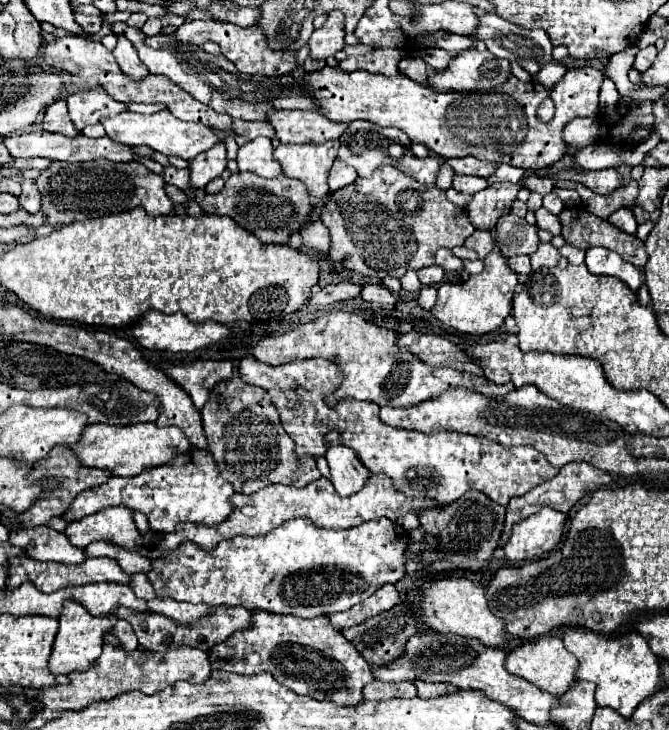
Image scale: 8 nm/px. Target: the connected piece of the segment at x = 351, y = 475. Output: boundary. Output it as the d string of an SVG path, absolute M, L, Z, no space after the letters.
M338 432L328 434L330 448L326 452L326 460L330 466L330 476L332 476L330 480L336 492L344 498L352 496L366 484L366 480L370 478L370 470L364 468L364 464L360 464L360 460L350 448L340 446L338 438L340 438Z

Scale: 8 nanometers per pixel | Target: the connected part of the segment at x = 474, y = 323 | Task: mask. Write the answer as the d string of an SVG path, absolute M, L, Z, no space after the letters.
M490 252L484 260L484 270L476 276L470 276L466 282L450 284L442 282L438 286L438 298L432 308L432 314L452 326L458 332L466 332L472 336L488 334L492 330L498 330L504 324L504 318L512 312L512 298L514 298L514 286L518 284L518 276L514 270L510 270L508 260L498 252Z

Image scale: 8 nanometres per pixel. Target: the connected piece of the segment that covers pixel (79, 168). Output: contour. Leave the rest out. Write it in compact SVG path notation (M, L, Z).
M92 160L80 164L64 164L52 162L46 170L40 172L36 178L38 192L42 196L40 214L34 216L34 226L50 224L50 226L64 226L78 220L100 218L114 212L126 212L136 206L144 206L148 216L170 214L172 200L164 192L162 176L152 174L144 164L130 162L130 164L116 164L108 160Z

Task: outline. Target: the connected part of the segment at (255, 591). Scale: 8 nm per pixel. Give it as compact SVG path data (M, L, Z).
M378 518L378 520L370 520L370 522L364 522L352 530L324 530L324 528L310 528L308 520L288 520L286 524L280 524L278 528L274 528L272 532L264 534L264 536L258 536L258 538L248 538L248 536L236 536L232 540L222 540L214 550L210 552L204 552L200 546L192 544L192 542L184 542L180 544L176 550L172 550L168 556L162 556L160 560L154 560L152 562L152 570L148 572L148 578L156 590L158 596L170 596L178 602L190 602L190 604L208 604L208 606L244 606L248 610L266 610L266 612L274 612L274 614L294 614L294 616L300 616L300 618L314 618L314 616L326 616L326 614L332 614L332 612L342 612L342 610L348 610L352 608L354 604L366 600L368 596L372 596L376 592L376 588L382 588L384 584L396 584L404 574L406 574L406 568L404 568L404 550L408 546L410 538L408 538L408 532L394 524L392 520L388 518Z

